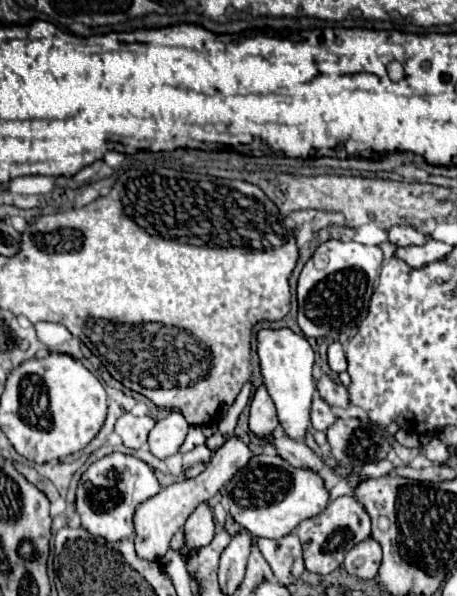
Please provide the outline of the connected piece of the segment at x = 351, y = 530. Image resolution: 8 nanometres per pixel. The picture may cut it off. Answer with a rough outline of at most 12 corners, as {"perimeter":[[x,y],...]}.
{"perimeter":[[340,496],[296,534],[306,570],[330,574],[370,538],[370,516]]}

